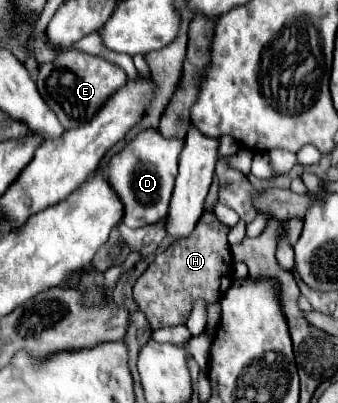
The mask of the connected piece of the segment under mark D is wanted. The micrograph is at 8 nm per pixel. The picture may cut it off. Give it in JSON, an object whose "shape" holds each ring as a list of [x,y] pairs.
{"shape":[[[157,128],[141,130],[121,152],[109,158],[107,164],[107,182],[117,192],[123,204],[123,224],[129,228],[139,228],[147,224],[155,224],[165,218],[169,200],[173,194],[179,156],[183,152],[183,138],[165,138]]]}

